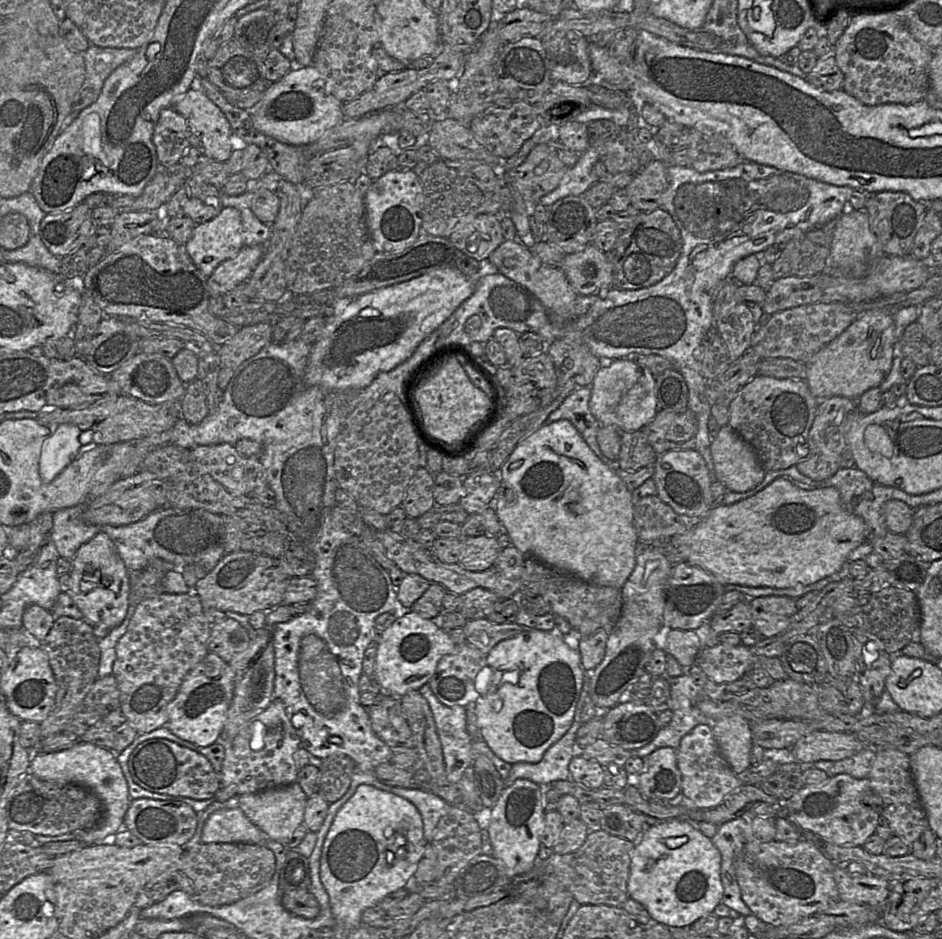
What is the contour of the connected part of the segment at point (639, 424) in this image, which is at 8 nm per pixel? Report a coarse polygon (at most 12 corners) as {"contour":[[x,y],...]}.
{"contour":[[626,358],[600,366],[589,410],[636,431],[657,413],[655,376]]}

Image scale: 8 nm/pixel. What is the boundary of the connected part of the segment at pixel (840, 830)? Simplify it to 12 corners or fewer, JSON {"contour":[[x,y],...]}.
{"contour":[[836,774],[784,803],[800,830],[861,846],[879,820],[871,780]]}

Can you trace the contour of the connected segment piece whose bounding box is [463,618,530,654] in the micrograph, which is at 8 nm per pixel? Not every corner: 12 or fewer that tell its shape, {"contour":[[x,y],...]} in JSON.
{"contour":[[468,620],[466,642],[488,654],[499,642],[530,628],[517,623]]}

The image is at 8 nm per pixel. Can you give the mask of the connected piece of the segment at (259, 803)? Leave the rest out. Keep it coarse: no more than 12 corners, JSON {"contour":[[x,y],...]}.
{"contour":[[296,781],[237,796],[234,804],[270,840],[303,823],[307,798]]}

